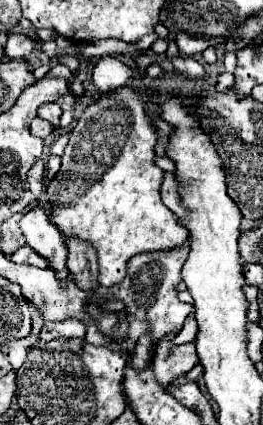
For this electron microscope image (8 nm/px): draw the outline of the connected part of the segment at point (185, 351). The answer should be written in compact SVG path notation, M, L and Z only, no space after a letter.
M168 336L158 344L154 354L154 362L152 362L154 380L162 386L162 390L168 390L170 382L190 372L196 364L198 364L198 356L194 342L172 346L172 336Z

